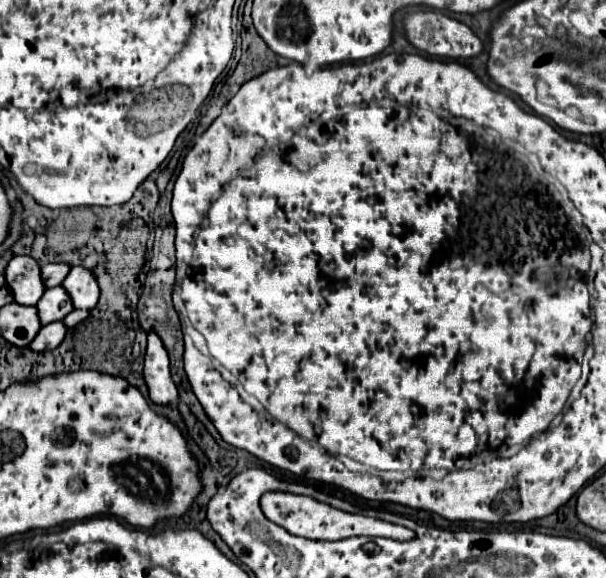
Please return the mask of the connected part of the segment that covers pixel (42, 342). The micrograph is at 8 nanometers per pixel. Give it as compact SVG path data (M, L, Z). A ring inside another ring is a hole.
M51 322L49 326L43 326L39 330L39 334L35 336L35 340L29 344L29 348L35 350L35 352L53 350L53 348L57 348L63 342L65 332L67 332L67 328L65 328L63 322Z

